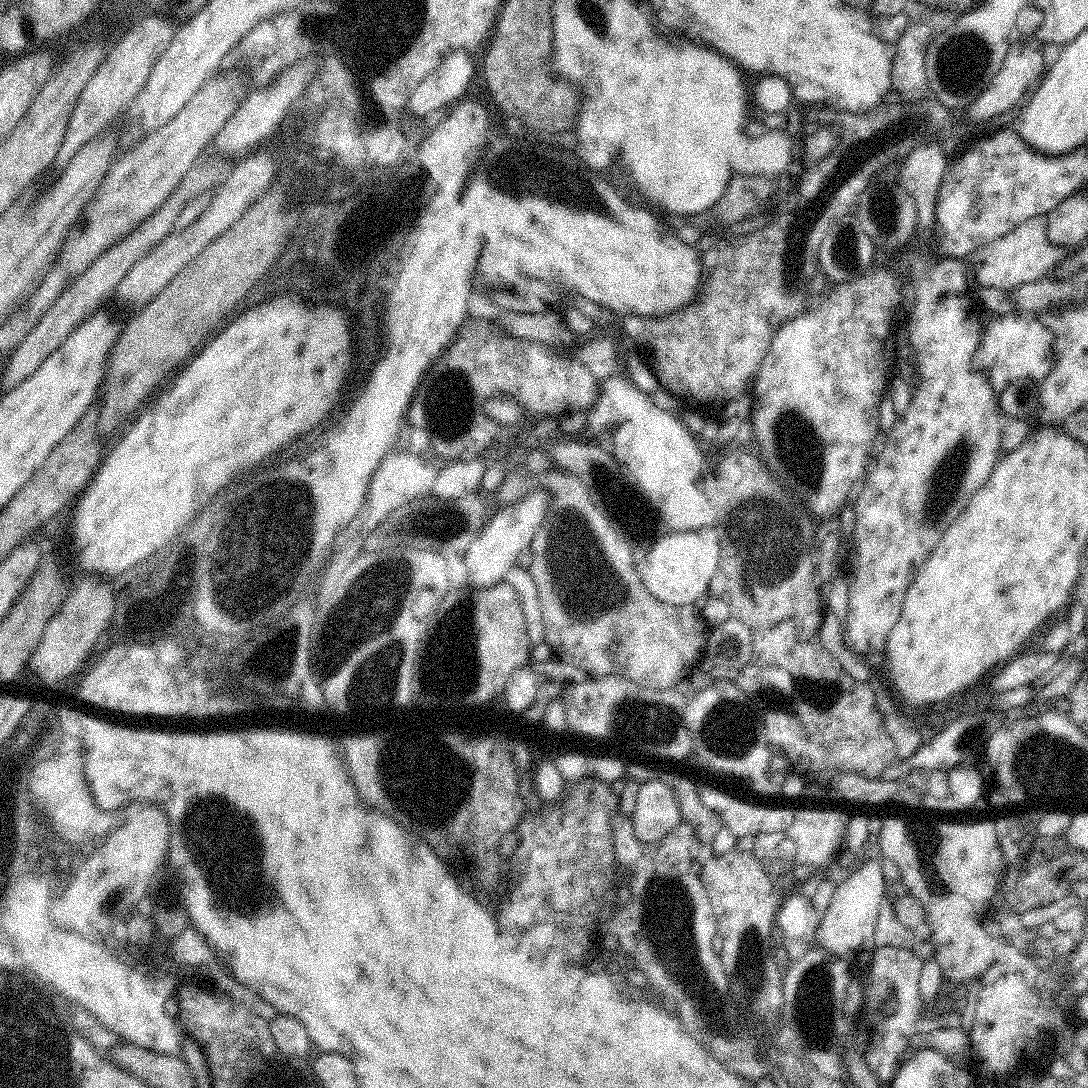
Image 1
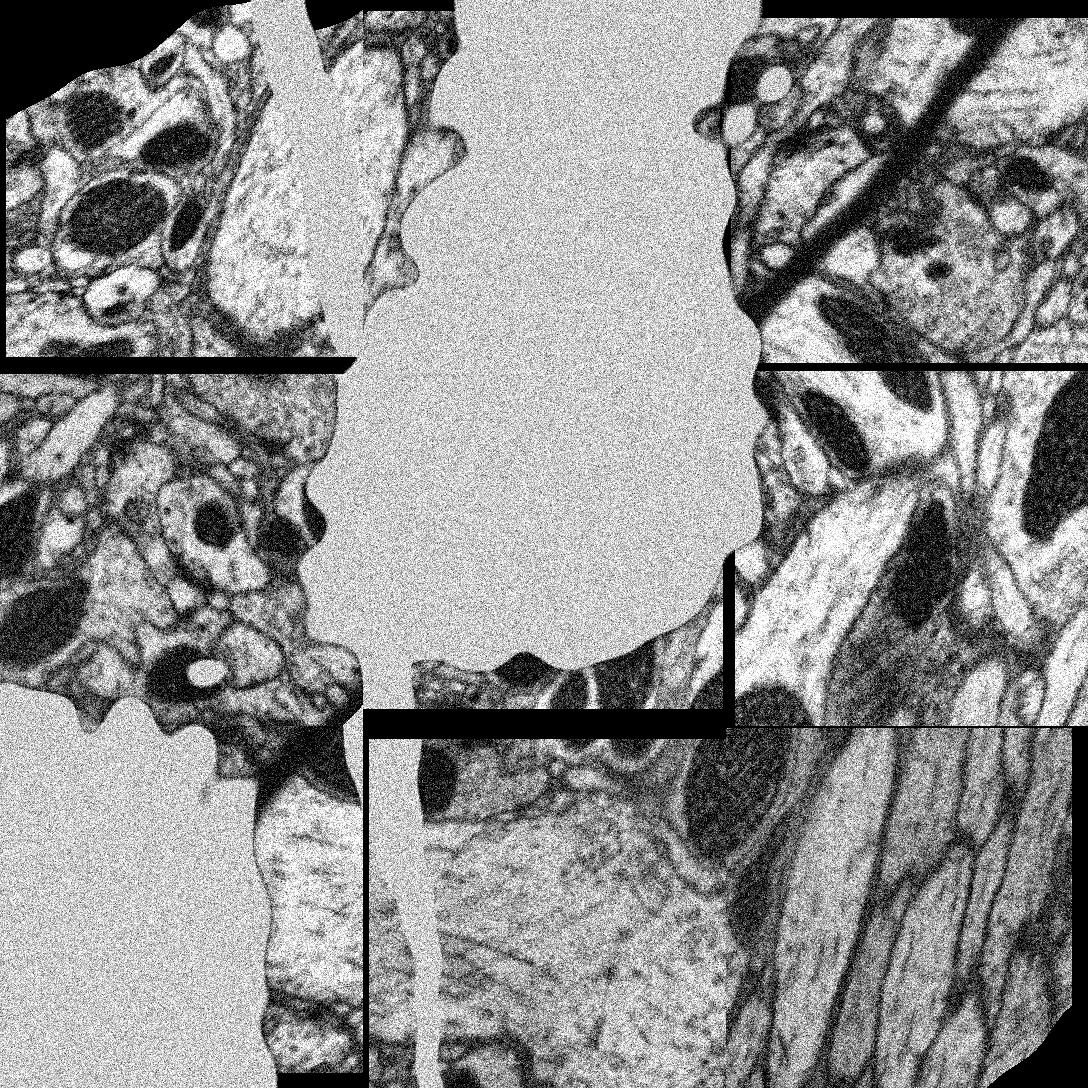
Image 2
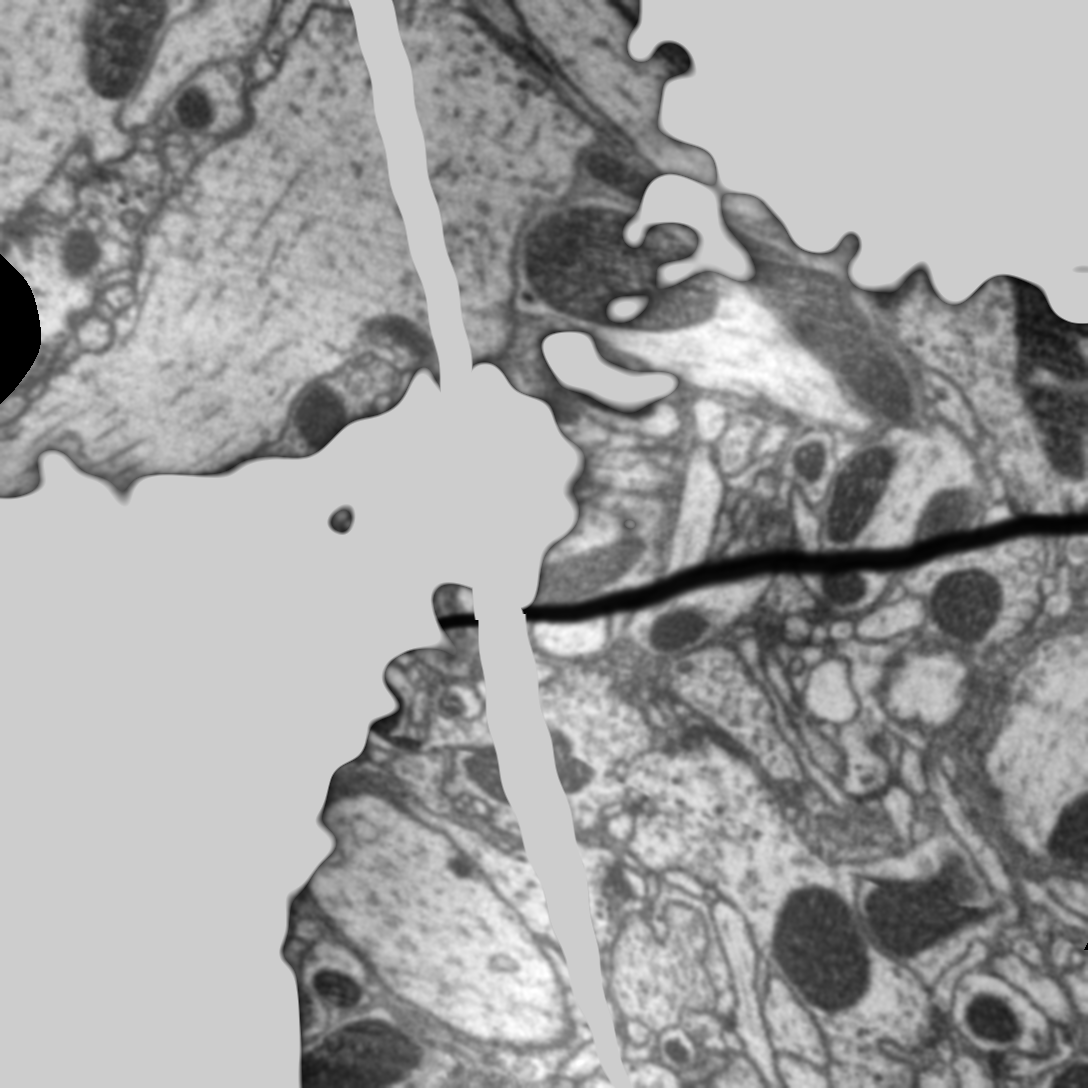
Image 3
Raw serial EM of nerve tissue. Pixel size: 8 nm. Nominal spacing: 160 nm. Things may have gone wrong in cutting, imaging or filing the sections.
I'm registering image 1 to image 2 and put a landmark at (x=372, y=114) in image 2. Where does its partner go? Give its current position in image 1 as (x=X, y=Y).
(x=1016, y=512)

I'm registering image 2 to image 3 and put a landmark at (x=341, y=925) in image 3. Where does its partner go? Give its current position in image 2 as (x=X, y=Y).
(x=211, y=260)

